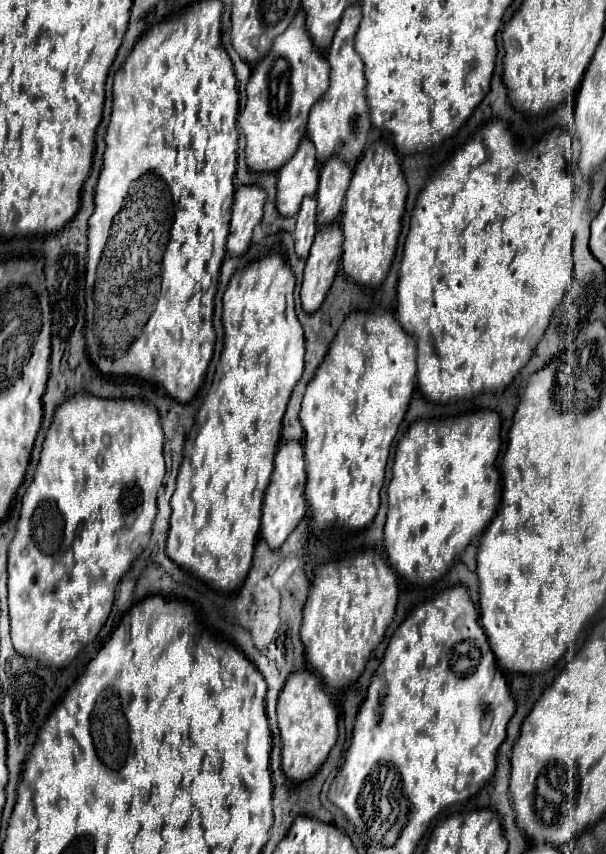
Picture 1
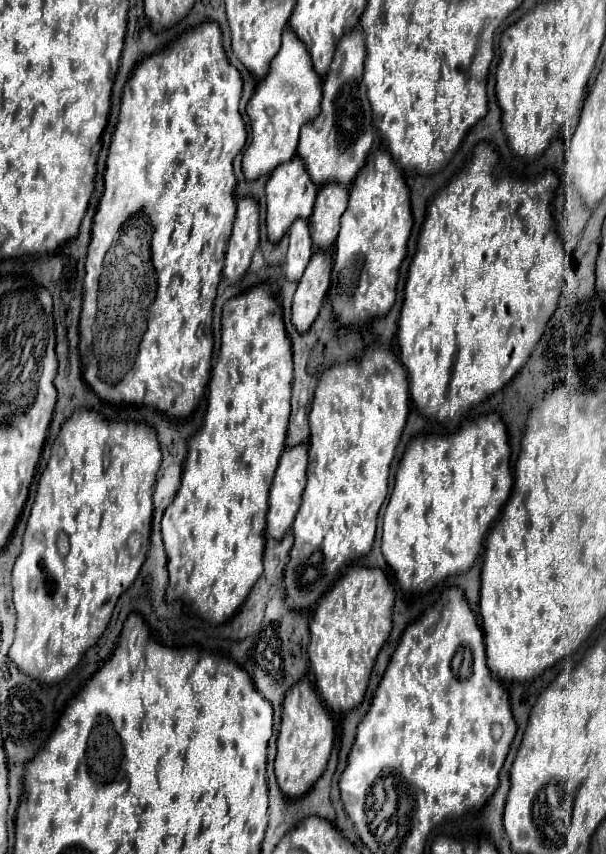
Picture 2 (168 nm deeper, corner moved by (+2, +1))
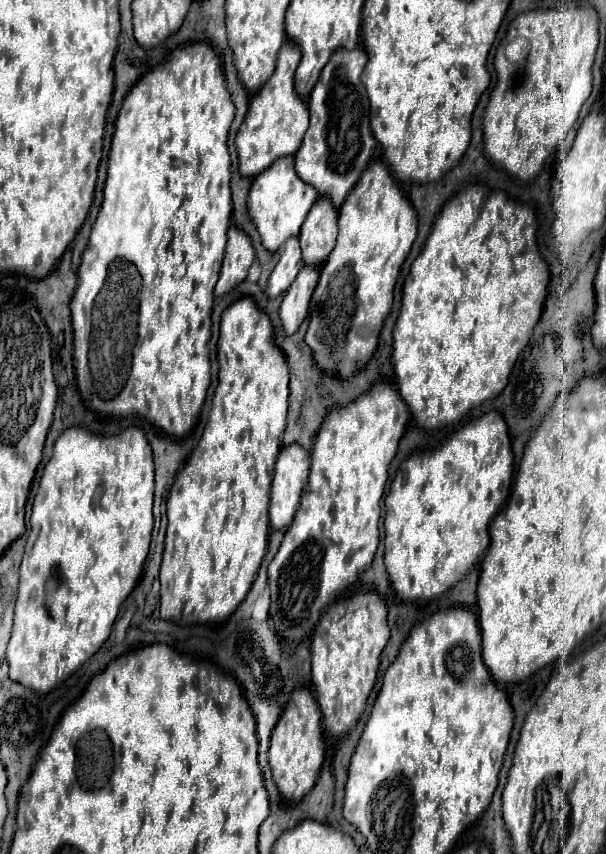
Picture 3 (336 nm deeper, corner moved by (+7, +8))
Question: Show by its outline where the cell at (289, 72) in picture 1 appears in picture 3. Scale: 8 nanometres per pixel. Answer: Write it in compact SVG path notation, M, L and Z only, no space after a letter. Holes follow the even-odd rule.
M286 40L278 52L276 60L276 70L272 78L260 88L258 94L252 96L250 108L246 114L244 124L238 130L236 136L236 150L238 150L238 160L240 160L240 174L254 178L258 176L264 168L268 168L276 158L280 156L290 156L300 148L302 136L308 128L310 120L310 110L308 102L298 96L294 88L294 74L300 64L300 48L294 40Z

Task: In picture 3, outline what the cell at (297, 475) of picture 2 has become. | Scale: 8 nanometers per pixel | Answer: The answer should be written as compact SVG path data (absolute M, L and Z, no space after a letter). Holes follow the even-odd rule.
M300 444L284 446L278 454L270 486L270 526L288 528L300 506L302 488L308 482L310 452Z

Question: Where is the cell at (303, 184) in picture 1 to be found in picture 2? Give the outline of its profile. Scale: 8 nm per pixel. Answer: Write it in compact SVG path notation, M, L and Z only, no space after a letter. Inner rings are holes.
M293 157L287 163L281 163L269 177L267 181L267 235L271 243L279 243L283 235L289 231L293 221L297 217L309 219L313 213L313 203L317 195L317 185L309 179L309 173L299 157Z

